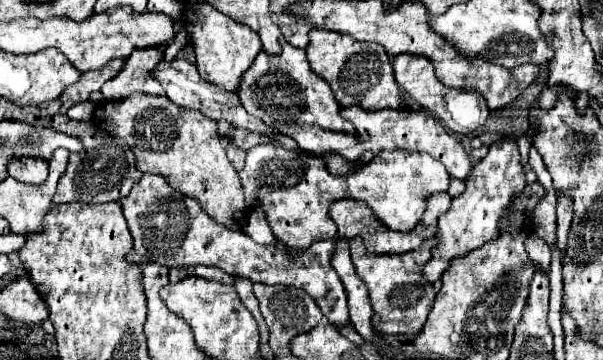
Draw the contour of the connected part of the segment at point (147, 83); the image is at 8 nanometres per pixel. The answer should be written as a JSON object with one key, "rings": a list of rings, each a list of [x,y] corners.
{"rings":[[[145,47],[139,51],[133,51],[131,57],[125,61],[123,71],[115,75],[115,79],[107,81],[101,87],[101,93],[107,101],[119,101],[129,97],[135,91],[141,93],[155,93],[163,95],[163,87],[151,77],[151,67],[163,61],[163,49],[161,47]]]}

